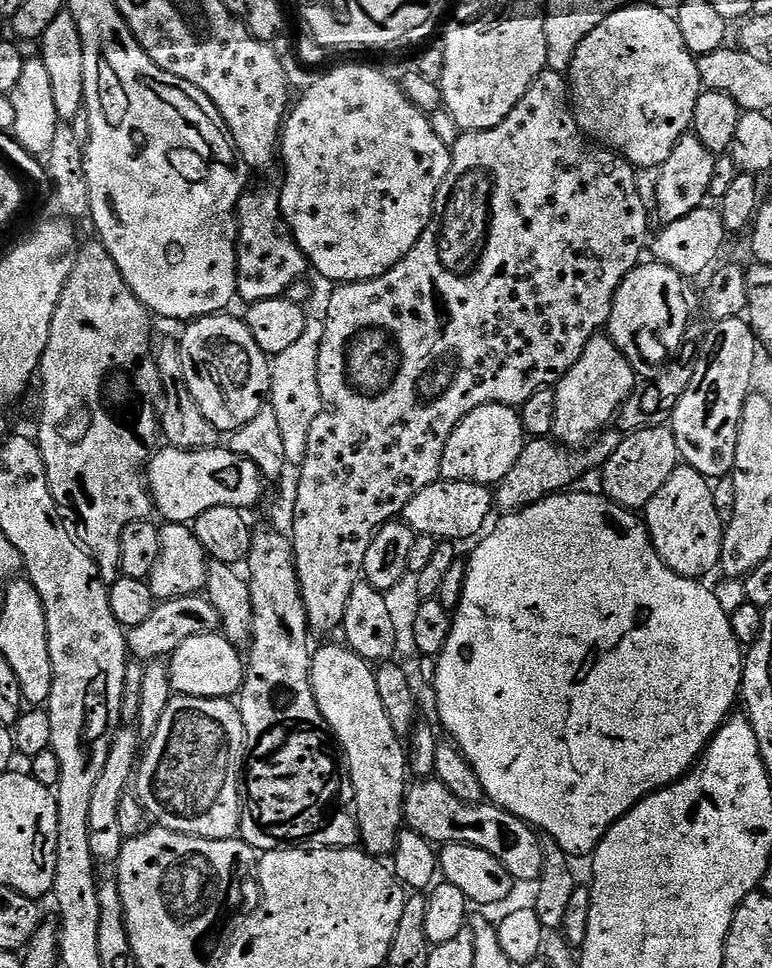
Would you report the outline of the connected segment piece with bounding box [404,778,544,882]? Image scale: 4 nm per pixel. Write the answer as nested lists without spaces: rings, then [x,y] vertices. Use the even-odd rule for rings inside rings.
[[[420,778],[415,782],[417,784],[413,788],[411,785],[404,794],[404,824],[411,831],[425,836],[436,846],[446,844],[478,846],[478,850],[486,850],[486,854],[494,854],[494,858],[498,858],[498,862],[502,862],[502,866],[506,866],[506,870],[510,870],[513,881],[531,880],[531,882],[536,882],[540,879],[543,868],[543,843],[537,829],[533,828],[532,825],[491,802],[479,804],[462,802],[458,798],[454,798],[454,794],[450,794],[450,790],[446,790],[444,783],[438,779]]]

